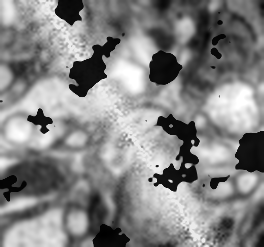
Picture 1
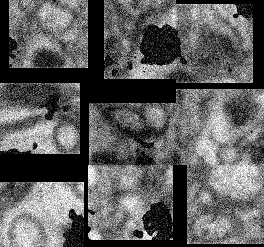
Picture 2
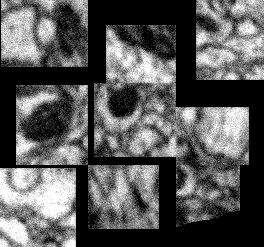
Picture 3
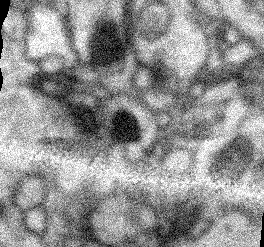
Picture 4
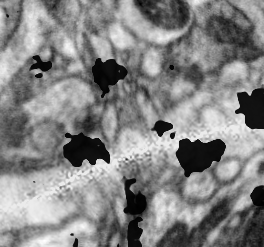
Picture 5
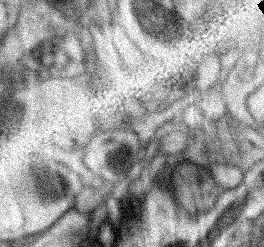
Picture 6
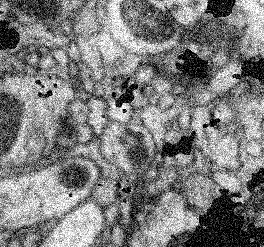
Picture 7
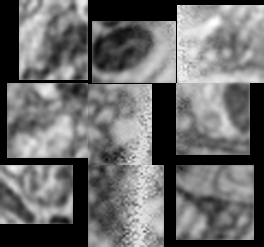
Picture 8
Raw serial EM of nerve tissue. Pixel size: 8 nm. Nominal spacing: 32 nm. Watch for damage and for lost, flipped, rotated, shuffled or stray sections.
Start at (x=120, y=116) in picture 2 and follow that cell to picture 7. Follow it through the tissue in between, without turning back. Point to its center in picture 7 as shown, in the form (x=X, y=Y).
(x=203, y=194)

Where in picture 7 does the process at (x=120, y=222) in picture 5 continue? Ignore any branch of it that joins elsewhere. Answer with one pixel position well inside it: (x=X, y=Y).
(x=126, y=211)

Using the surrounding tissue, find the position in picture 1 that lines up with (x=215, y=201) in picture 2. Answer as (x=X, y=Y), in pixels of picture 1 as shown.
(x=210, y=128)

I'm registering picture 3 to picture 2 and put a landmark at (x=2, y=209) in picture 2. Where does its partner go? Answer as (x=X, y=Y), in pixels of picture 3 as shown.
(x=6, y=203)

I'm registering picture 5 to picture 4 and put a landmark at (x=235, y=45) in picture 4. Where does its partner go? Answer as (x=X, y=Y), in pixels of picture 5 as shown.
(x=53, y=48)

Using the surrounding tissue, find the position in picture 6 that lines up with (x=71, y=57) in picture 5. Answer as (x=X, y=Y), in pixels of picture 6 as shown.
(x=73, y=55)

